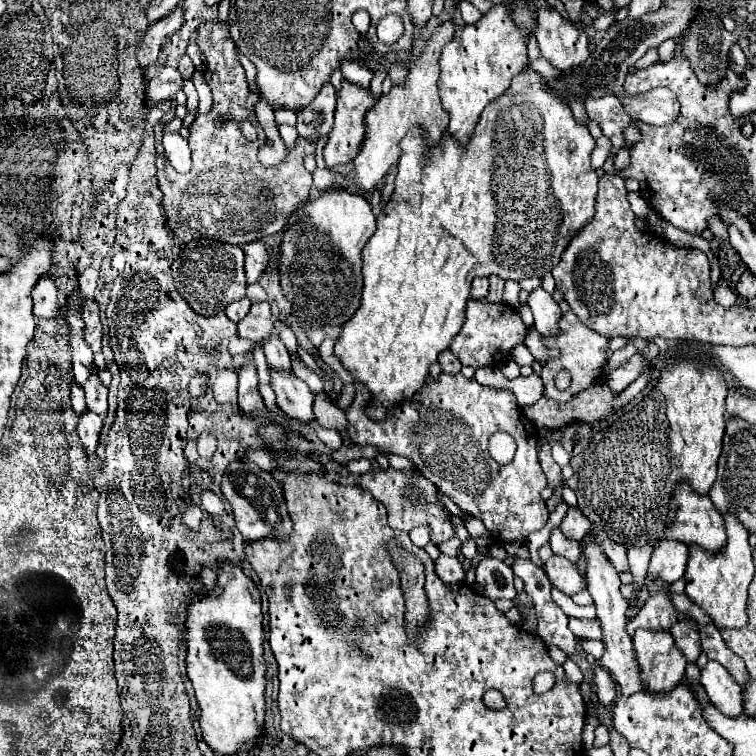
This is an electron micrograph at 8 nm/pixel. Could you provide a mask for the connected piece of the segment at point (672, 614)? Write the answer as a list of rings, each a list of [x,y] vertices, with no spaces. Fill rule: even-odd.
[[[655,580],[647,586],[647,590],[651,592],[651,598],[645,602],[639,614],[627,624],[627,632],[631,637],[638,628],[647,628],[653,632],[659,630],[667,632],[677,622],[677,612],[667,596],[669,588],[663,582]]]

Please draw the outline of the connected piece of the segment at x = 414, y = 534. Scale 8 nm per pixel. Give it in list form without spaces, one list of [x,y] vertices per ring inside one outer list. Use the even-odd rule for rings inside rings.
[[[417,527],[411,530],[409,536],[412,542],[419,548],[424,548],[430,542],[429,528]]]

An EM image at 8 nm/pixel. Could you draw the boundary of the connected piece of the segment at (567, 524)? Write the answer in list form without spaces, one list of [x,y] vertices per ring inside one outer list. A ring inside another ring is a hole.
[[[569,508],[567,516],[559,524],[559,528],[569,540],[577,540],[579,542],[579,540],[583,540],[587,530],[591,528],[591,522],[583,516],[583,512],[579,508]]]

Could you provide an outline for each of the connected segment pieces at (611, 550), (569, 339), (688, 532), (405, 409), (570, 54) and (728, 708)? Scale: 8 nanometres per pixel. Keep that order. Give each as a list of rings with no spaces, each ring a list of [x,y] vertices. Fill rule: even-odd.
[[[601,530],[595,534],[595,538],[597,538],[597,542],[601,544],[605,556],[611,560],[611,564],[615,566],[617,572],[623,572],[623,570],[629,568],[629,566],[627,566],[627,556],[625,556],[625,546],[621,546],[621,544],[617,544],[617,542],[613,542],[613,540],[609,540],[609,536],[607,536],[605,532],[601,532]]]
[[[569,310],[567,314],[563,314],[561,322],[559,322],[559,328],[561,328],[561,334],[557,338],[542,338],[545,347],[559,348],[561,350],[561,362],[545,362],[543,370],[541,370],[541,380],[545,384],[545,396],[547,398],[553,398],[555,402],[563,404],[567,400],[571,400],[577,392],[585,390],[595,378],[599,378],[599,370],[601,366],[607,362],[605,358],[605,348],[607,348],[607,338],[589,330],[587,326],[583,326],[577,316]],[[561,370],[567,370],[571,372],[571,384],[567,390],[557,390],[555,386],[555,376],[561,372]]]
[[[681,484],[673,498],[671,498],[671,510],[667,514],[667,530],[665,530],[665,538],[673,538],[679,540],[687,546],[697,544],[699,548],[703,548],[707,554],[717,554],[721,546],[727,544],[727,534],[725,534],[725,522],[723,516],[715,510],[713,502],[707,496],[699,496],[691,490],[689,484]]]
[[[441,374],[439,382],[431,378],[413,396],[399,404],[391,418],[373,422],[365,414],[369,392],[355,386],[357,396],[347,408],[347,430],[355,444],[375,444],[383,454],[401,454],[427,476],[445,496],[459,508],[483,520],[493,542],[525,542],[525,538],[541,530],[549,520],[549,510],[541,498],[547,478],[537,458],[537,426],[525,418],[517,406],[517,398],[509,390],[481,386],[463,374]],[[489,432],[507,432],[517,442],[517,456],[511,464],[497,464],[489,450]]]
[[[539,10],[535,38],[541,56],[559,70],[579,66],[589,56],[589,40],[583,30],[577,30],[569,20],[563,20],[557,10]]]
[[[707,662],[701,670],[701,684],[705,686],[713,706],[725,716],[741,716],[743,714],[743,690],[729,676],[729,670],[717,662]]]

